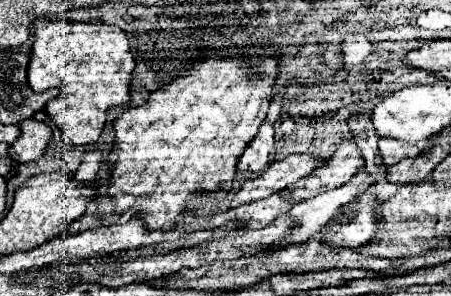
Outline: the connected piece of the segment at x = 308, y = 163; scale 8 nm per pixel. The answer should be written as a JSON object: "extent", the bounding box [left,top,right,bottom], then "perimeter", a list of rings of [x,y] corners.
{"extent":[237,155,325,205],"perimeter":[[[287,155],[283,161],[271,163],[271,167],[257,179],[243,183],[243,187],[237,193],[237,201],[241,201],[243,205],[243,203],[267,199],[273,193],[287,189],[301,177],[313,173],[317,165],[325,165],[325,159],[313,155]]]}

